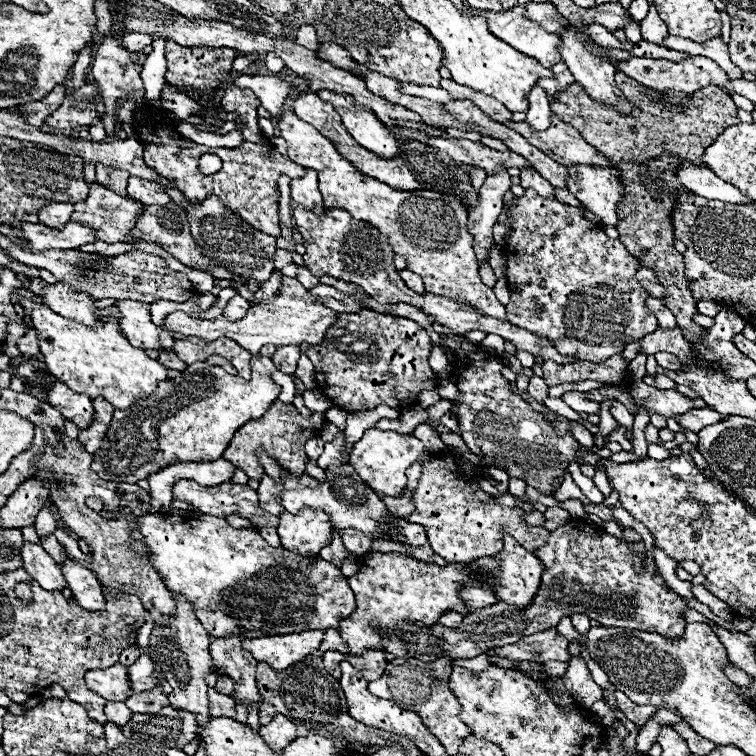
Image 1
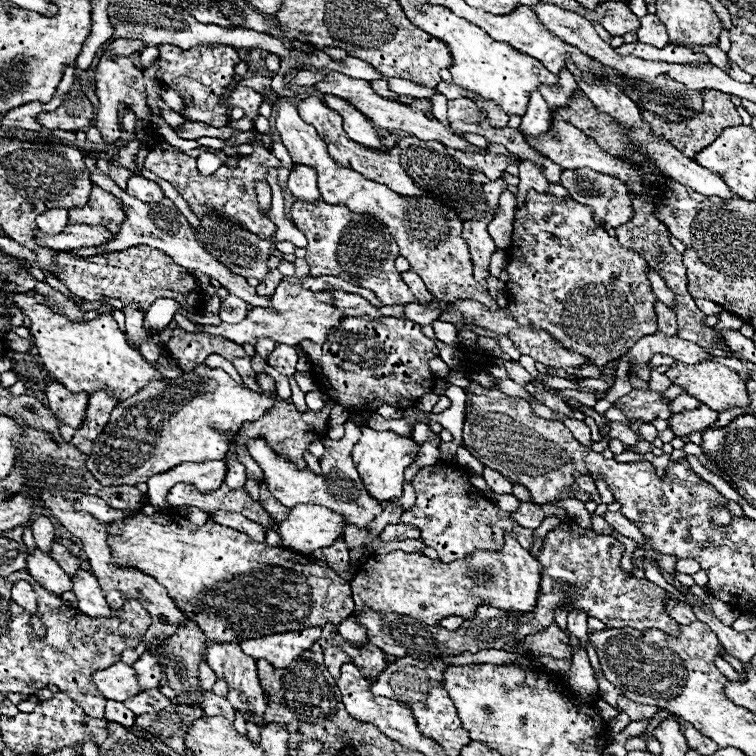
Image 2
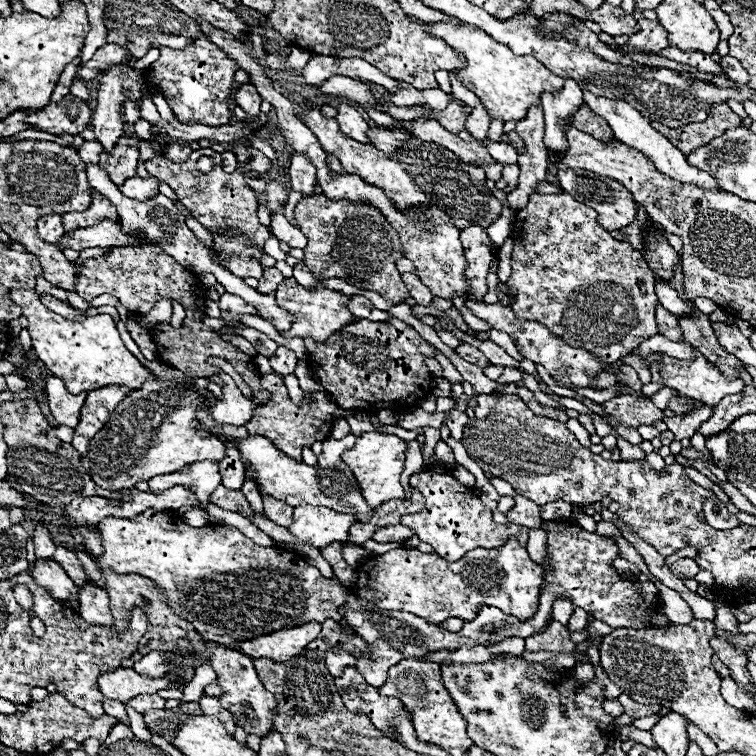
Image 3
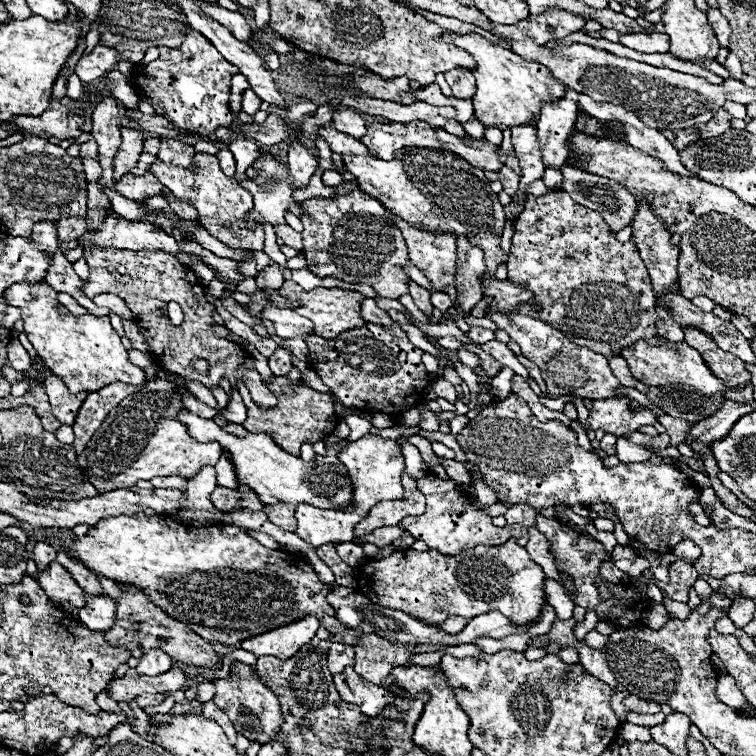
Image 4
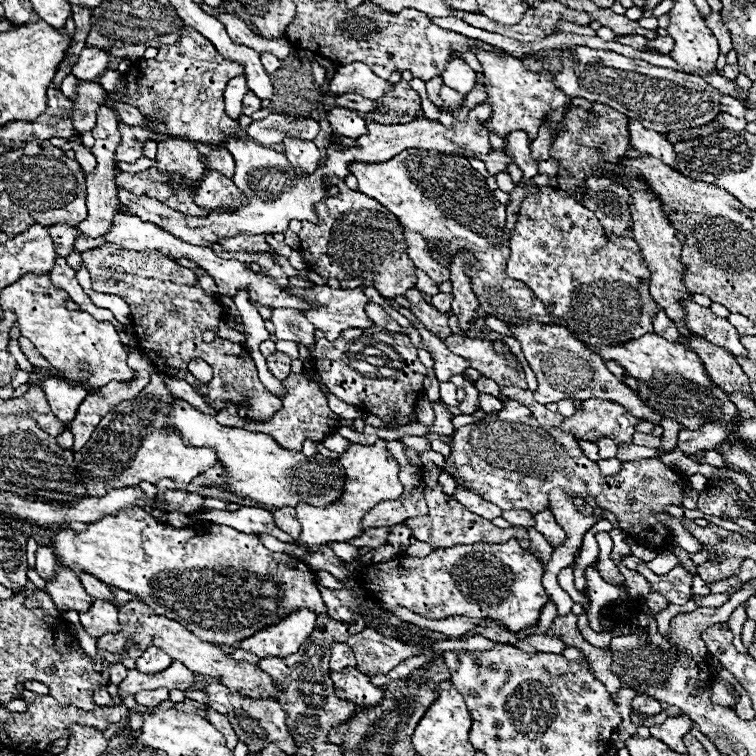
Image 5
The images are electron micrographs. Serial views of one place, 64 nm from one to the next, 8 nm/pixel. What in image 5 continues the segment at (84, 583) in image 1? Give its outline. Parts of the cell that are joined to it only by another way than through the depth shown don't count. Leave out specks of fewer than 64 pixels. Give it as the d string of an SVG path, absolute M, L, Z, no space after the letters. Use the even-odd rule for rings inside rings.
M94 600L90 610L80 612L80 622L92 638L100 638L110 632L118 632L118 608L106 600Z

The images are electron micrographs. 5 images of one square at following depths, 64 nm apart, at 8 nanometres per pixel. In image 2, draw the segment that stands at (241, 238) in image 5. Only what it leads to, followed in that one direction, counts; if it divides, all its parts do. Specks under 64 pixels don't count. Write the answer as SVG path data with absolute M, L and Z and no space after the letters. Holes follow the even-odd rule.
M154 136L154 146L150 148L148 156L144 158L144 168L158 174L160 178L168 180L180 194L182 198L190 204L192 212L200 218L204 216L206 208L212 206L220 216L226 216L228 220L234 220L236 224L242 224L244 228L248 228L250 232L258 234L258 236L274 236L276 234L276 224L270 220L270 212L262 214L260 212L260 204L256 198L256 182L266 180L266 174L272 168L280 168L280 160L264 146L260 144L252 144L254 152L246 154L246 156L238 156L236 158L236 166L228 168L226 164L222 164L212 176L202 176L196 170L196 158L202 152L212 152L218 154L220 160L228 160L228 156L222 150L214 150L214 148L206 148L206 146L198 146L190 152L180 152L178 148L174 148L172 144L168 144L162 136Z

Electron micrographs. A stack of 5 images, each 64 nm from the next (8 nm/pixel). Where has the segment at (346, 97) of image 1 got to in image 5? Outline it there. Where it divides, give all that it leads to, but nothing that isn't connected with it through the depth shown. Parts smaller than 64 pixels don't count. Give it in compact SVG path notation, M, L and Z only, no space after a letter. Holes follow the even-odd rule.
M332 108L328 112L328 122L332 126L332 132L338 136L348 136L348 138L360 138L366 134L366 122L358 116L356 110L348 108Z

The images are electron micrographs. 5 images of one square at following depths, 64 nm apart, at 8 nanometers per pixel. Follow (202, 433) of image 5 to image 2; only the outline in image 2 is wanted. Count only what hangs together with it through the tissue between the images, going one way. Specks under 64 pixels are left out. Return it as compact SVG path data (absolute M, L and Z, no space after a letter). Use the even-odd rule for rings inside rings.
M370 416L366 418L348 418L348 422L344 424L346 434L340 440L340 443L323 443L324 454L319 459L324 476L316 476L312 474L308 468L298 470L294 464L290 464L288 460L276 456L270 446L264 440L250 440L248 444L248 452L250 456L254 456L254 460L258 462L258 466L264 470L264 482L268 484L270 492L286 506L286 508L294 508L298 504L318 504L318 506L326 506L332 512L340 514L346 518L346 524L354 524L358 528L368 528L368 524L382 514L382 504L378 500L374 500L368 490L364 488L354 462L352 462L352 446L360 440L360 430L368 424Z

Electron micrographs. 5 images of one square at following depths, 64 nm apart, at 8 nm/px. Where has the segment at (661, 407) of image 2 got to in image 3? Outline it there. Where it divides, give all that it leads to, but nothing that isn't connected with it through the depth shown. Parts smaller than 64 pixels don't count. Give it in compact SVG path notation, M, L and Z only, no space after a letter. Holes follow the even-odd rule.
M622 394L604 402L602 406L604 412L612 416L612 418L604 418L610 426L622 422L628 428L638 428L640 424L654 424L656 420L664 420L664 412L656 408L650 396L644 394L640 396Z

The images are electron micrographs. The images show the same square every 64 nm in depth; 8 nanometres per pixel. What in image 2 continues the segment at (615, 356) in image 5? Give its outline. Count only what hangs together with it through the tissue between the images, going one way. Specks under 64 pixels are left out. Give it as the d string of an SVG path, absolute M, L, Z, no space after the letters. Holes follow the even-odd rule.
M702 360L700 364L682 364L676 362L672 368L668 368L668 376L672 380L672 384L682 386L690 396L698 398L702 404L710 406L716 412L728 410L728 408L748 408L750 400L748 400L748 392L746 392L746 382L730 368L710 362L710 360Z

